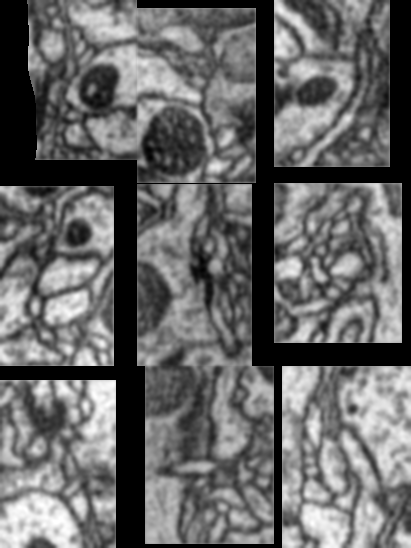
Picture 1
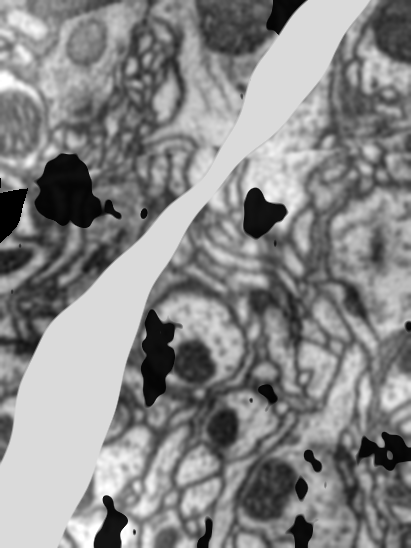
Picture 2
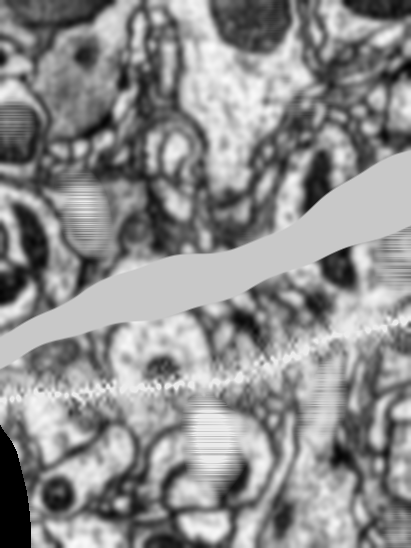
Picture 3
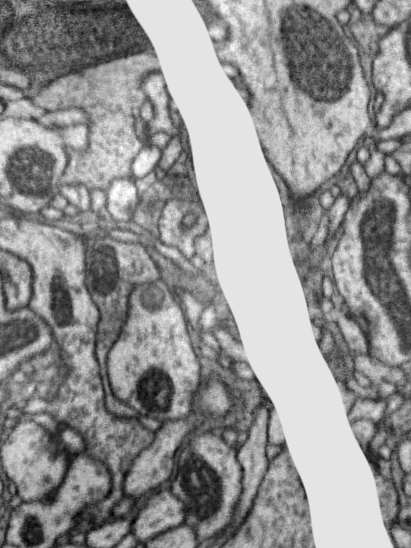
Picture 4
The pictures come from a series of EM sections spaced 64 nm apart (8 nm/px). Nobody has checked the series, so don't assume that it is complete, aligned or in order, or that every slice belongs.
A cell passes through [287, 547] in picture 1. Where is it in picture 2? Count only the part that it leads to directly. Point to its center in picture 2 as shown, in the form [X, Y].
[264, 372]

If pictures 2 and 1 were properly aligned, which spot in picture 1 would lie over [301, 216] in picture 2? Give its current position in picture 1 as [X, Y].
[309, 386]

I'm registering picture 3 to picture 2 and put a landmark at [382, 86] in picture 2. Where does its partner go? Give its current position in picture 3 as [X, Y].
[349, 40]

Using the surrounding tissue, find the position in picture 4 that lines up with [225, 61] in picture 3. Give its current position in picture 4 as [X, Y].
[296, 109]

